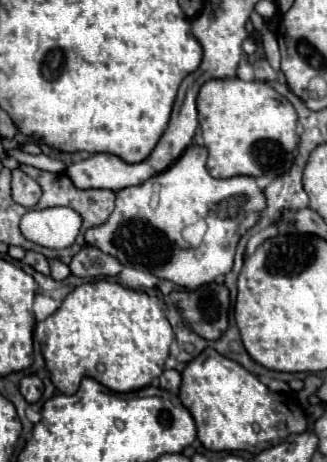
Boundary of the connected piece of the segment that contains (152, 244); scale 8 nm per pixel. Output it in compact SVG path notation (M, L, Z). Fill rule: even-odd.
M191 144L163 174L157 174L139 186L119 190L109 220L103 226L87 230L87 244L119 258L125 266L151 272L157 278L171 280L189 290L227 274L233 268L239 238L259 222L267 202L255 178L213 178L205 168L205 160L207 148ZM199 218L209 222L209 232L205 232L201 246L193 250L183 240L181 230Z

